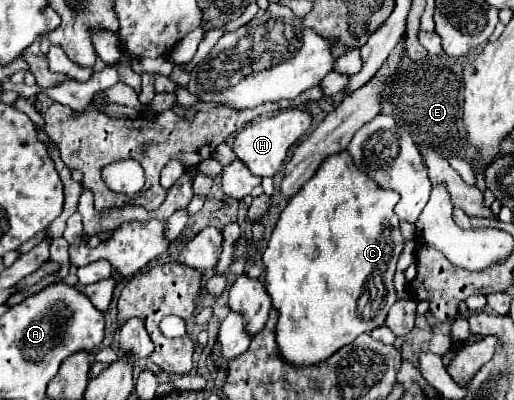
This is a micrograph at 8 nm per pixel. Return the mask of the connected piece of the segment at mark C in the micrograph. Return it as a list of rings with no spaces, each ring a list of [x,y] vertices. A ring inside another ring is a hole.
[[[349,152],[327,156],[315,176],[297,192],[281,212],[273,236],[263,252],[265,288],[279,310],[277,344],[291,364],[315,364],[329,358],[337,348],[351,344],[359,334],[371,332],[385,322],[389,308],[395,304],[393,274],[405,238],[399,228],[395,204],[397,192],[381,190],[375,180],[361,172]]]

